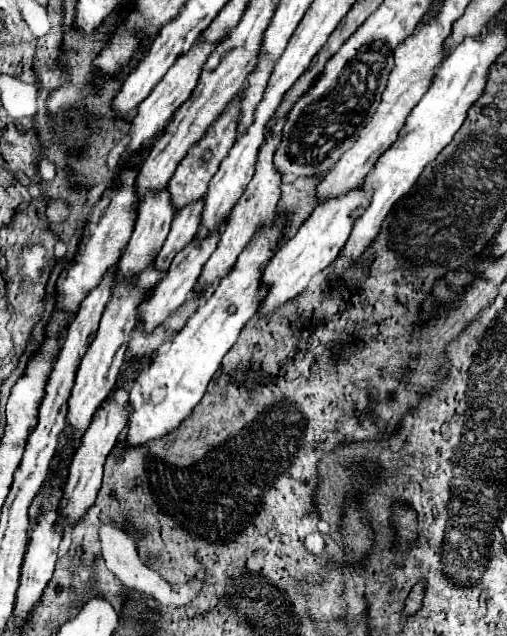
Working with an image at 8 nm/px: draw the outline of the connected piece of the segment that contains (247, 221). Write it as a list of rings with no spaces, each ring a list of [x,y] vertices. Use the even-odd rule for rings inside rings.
[[[284,118],[278,120],[278,124],[274,126],[274,132],[270,132],[270,136],[266,138],[266,142],[260,146],[260,154],[258,154],[258,164],[256,164],[256,174],[252,178],[252,182],[248,184],[246,192],[242,194],[242,200],[238,200],[238,204],[234,206],[234,212],[230,212],[230,220],[226,222],[226,228],[220,236],[220,242],[218,242],[218,248],[214,250],[214,254],[210,256],[208,264],[204,266],[196,286],[194,286],[194,294],[198,296],[200,294],[208,294],[212,292],[216,280],[224,278],[230,274],[230,270],[234,268],[238,256],[242,254],[242,250],[250,244],[250,240],[256,236],[258,228],[262,224],[268,224],[272,220],[272,216],[276,214],[276,204],[280,200],[280,176],[278,172],[274,172],[274,166],[272,166],[272,156],[274,156],[274,148],[278,146],[278,140],[282,138],[282,124],[284,124]]]

